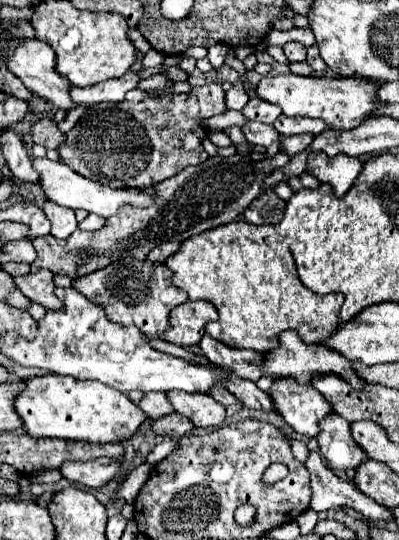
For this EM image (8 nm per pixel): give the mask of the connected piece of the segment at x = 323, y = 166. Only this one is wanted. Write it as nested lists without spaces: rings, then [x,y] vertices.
[[[311,154],[307,160],[307,172],[325,184],[331,184],[335,196],[339,198],[343,198],[347,190],[355,184],[361,170],[363,162],[347,154],[339,154],[333,158],[323,154]]]

